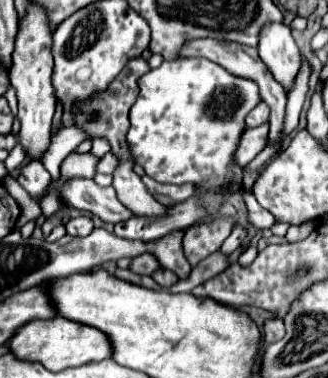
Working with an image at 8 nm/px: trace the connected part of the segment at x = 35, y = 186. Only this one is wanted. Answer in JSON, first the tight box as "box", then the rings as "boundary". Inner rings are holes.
{"box":[17,163,51,199],"boundary":[[[27,163],[21,171],[19,171],[19,177],[17,177],[19,185],[33,197],[33,199],[39,199],[47,193],[49,185],[51,185],[51,175],[49,171],[43,167],[43,163]]]}

